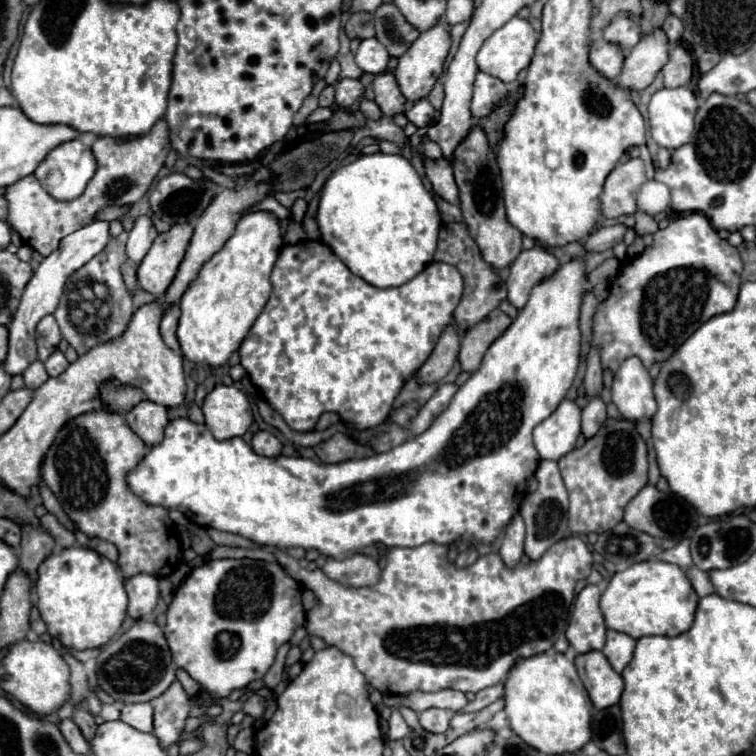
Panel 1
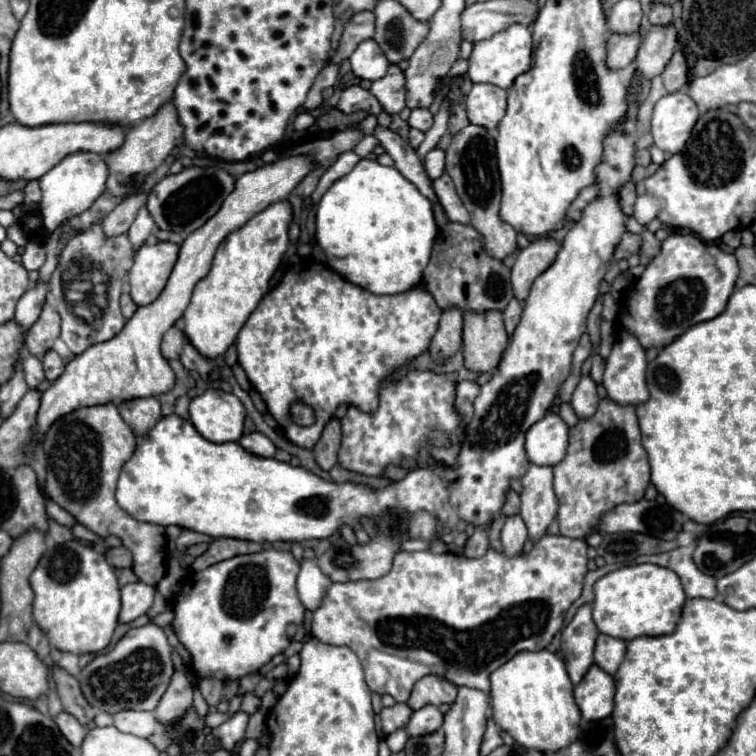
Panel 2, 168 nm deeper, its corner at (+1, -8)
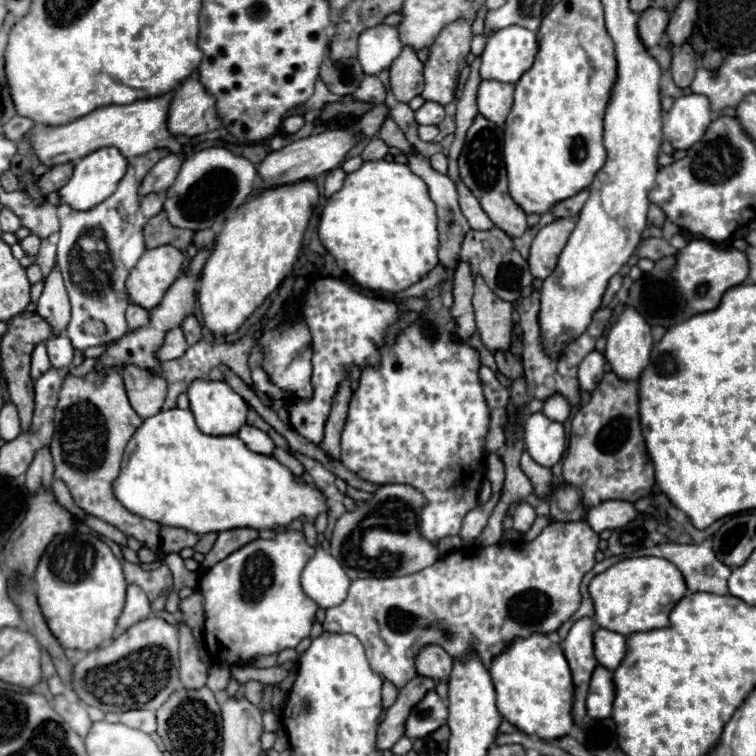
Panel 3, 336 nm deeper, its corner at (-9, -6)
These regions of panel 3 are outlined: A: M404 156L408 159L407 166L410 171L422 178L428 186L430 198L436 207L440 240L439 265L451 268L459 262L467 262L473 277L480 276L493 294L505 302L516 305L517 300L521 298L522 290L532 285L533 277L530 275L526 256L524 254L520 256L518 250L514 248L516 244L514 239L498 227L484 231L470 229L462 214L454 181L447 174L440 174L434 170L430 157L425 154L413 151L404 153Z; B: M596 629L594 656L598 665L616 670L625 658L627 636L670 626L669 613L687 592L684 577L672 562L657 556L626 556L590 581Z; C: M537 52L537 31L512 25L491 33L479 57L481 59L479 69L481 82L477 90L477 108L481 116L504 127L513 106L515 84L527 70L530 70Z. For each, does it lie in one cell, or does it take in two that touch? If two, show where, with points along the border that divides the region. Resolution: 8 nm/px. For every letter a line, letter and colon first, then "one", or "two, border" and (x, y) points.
A: two, border (471, 229), (463, 236), (460, 242), (456, 256), (457, 262)
B: two, border (596, 627), (600, 626), (611, 629), (626, 637)
C: two, border (481, 80), (495, 79), (514, 85)

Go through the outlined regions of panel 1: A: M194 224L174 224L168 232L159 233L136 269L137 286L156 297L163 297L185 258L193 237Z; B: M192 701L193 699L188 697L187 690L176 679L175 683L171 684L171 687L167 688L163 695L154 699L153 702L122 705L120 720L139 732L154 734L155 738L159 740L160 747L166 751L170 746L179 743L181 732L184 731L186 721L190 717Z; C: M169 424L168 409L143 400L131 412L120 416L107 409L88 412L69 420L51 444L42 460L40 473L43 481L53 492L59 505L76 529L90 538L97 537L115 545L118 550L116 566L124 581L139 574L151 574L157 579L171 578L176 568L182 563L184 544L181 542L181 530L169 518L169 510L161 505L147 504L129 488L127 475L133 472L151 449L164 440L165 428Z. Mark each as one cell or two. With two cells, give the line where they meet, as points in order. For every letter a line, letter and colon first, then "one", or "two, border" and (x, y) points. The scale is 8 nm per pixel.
A: one
B: two, border (153, 702), (153, 717), (152, 732)
C: two, border (124, 417), (127, 426), (148, 448)

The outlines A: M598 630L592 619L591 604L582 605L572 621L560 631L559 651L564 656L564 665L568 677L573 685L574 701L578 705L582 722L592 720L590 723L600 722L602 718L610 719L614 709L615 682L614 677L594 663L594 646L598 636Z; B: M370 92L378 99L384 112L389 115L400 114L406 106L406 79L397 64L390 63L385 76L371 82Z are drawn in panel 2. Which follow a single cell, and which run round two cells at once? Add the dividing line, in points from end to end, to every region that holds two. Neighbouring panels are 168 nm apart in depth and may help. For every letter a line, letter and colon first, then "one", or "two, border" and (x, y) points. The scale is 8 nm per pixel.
A: two, border (594, 663), (583, 675), (575, 685)
B: one

